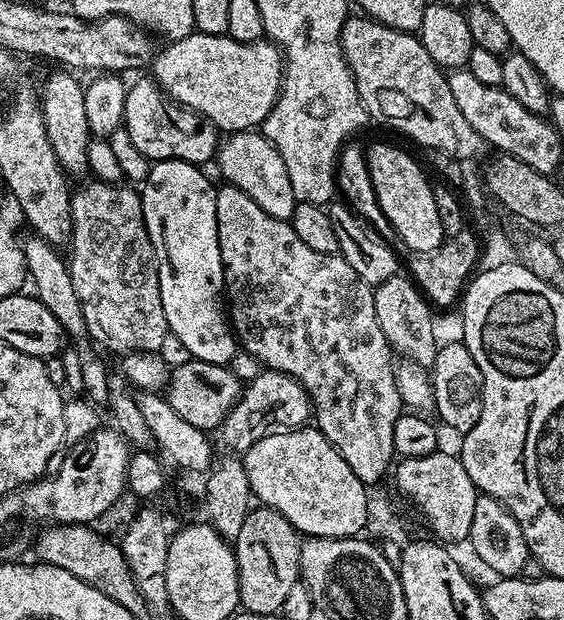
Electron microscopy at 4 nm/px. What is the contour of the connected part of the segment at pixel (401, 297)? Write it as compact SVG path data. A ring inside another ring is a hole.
M398 273L373 288L373 300L375 317L379 317L379 329L383 329L383 337L387 337L394 352L410 363L417 363L426 369L432 368L439 338L433 328L434 308L422 295L420 287L408 274Z

